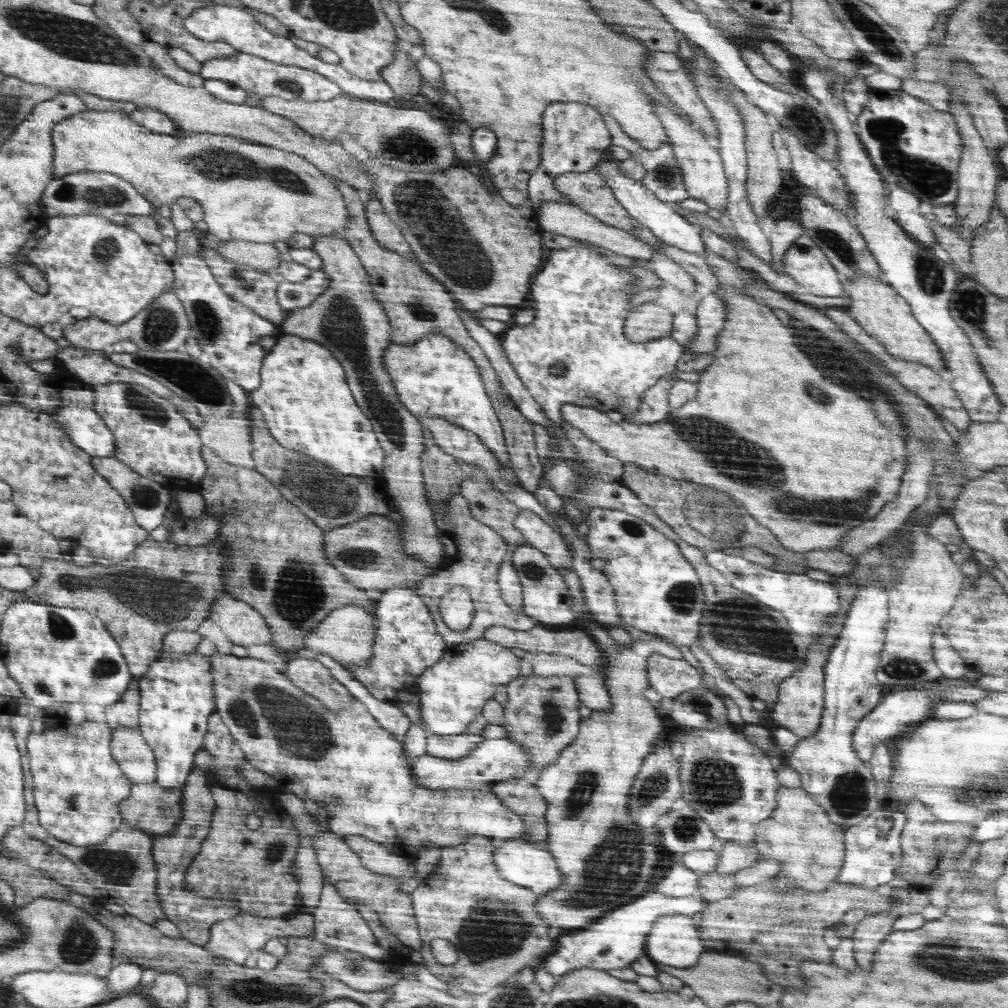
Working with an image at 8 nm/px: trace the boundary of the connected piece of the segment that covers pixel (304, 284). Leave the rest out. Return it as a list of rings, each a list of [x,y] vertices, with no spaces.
[[[319,269],[298,282],[282,281],[281,286],[278,287],[278,300],[281,301],[282,308],[287,311],[304,309],[328,288],[329,276]]]

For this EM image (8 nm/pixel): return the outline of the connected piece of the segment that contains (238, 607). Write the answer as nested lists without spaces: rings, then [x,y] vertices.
[[[228,592],[217,596],[211,617],[235,645],[253,646],[272,643],[273,633],[261,612],[253,605],[232,597]]]

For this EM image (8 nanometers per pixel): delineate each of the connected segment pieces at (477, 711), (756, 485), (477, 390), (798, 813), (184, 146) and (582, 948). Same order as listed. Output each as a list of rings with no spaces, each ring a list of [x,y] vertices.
[[[478,639],[449,645],[445,658],[430,667],[416,682],[421,697],[421,721],[432,735],[461,735],[483,714],[485,704],[501,684],[508,685],[520,675],[519,658],[504,645]]]
[[[706,249],[704,258],[719,280],[719,290],[714,293],[727,302],[729,314],[723,331],[717,336],[717,349],[712,352],[713,363],[699,373],[700,382],[694,399],[684,403],[680,409],[672,409],[669,416],[656,426],[624,420],[615,423],[606,413],[574,404],[561,408],[562,418],[574,428],[580,428],[590,441],[602,446],[606,453],[624,464],[634,462],[646,472],[697,482],[712,487],[715,492],[732,494],[731,500],[740,501],[750,516],[758,524],[768,527],[788,550],[801,553],[836,549],[841,536],[874,519],[886,503],[897,497],[907,463],[906,442],[876,418],[868,401],[873,401],[878,395],[878,388],[874,386],[872,373],[850,356],[850,350],[845,349],[844,352],[833,340],[814,338],[808,343],[808,337],[798,336],[798,344],[810,352],[810,362],[808,356],[796,348],[790,328],[780,324],[769,306],[756,302],[745,293],[748,287],[762,282],[758,273],[748,269],[740,259],[733,262],[711,250]]]
[[[431,332],[423,336],[414,344],[394,344],[385,350],[386,376],[390,377],[390,382],[394,386],[394,392],[398,395],[398,400],[405,405],[418,420],[440,417],[450,423],[454,423],[466,430],[475,432],[480,438],[480,442],[490,448],[494,458],[499,460],[501,470],[499,476],[510,486],[510,488],[520,487],[516,471],[514,471],[512,461],[509,456],[509,448],[505,444],[505,434],[501,420],[496,412],[496,408],[486,390],[485,380],[481,376],[480,367],[473,360],[473,357],[461,348],[456,341],[446,336],[444,332]]]
[[[784,787],[777,792],[778,806],[771,818],[780,822],[765,822],[757,827],[756,854],[764,860],[780,860],[781,870],[776,874],[780,880],[778,888],[790,890],[798,886],[808,892],[824,892],[832,886],[830,882],[836,880],[845,864],[845,829],[827,817],[810,793],[806,806],[804,796],[801,788],[786,790]]]
[[[83,111],[77,115],[72,115],[69,119],[64,120],[62,123],[58,123],[53,127],[52,143],[54,144],[54,179],[61,178],[65,175],[70,175],[78,172],[108,172],[115,176],[120,176],[123,180],[129,181],[131,185],[142,196],[147,197],[154,207],[158,209],[155,212],[154,218],[160,218],[159,207],[162,204],[174,204],[181,196],[187,196],[196,199],[200,206],[203,208],[205,214],[204,220],[208,225],[208,231],[214,236],[217,236],[222,241],[225,240],[245,240],[256,243],[274,244],[274,242],[286,242],[290,246],[290,240],[294,234],[298,232],[306,234],[313,238],[321,236],[322,234],[335,234],[345,238],[345,226],[349,223],[349,207],[345,203],[345,199],[342,196],[340,189],[334,184],[328,177],[326,177],[321,169],[317,165],[307,161],[305,157],[298,156],[293,152],[286,152],[285,149],[279,149],[271,147],[270,145],[258,144],[253,141],[247,141],[235,136],[219,135],[209,132],[195,132],[190,136],[165,135],[157,132],[152,132],[146,128],[145,125],[138,124],[134,121],[128,113],[124,111]]]
[[[648,892],[640,896],[638,900],[634,900],[632,904],[616,908],[610,916],[604,915],[602,920],[596,920],[590,928],[562,936],[558,940],[558,952],[552,954],[544,966],[554,976],[556,983],[564,974],[585,966],[603,971],[610,970],[610,968],[629,967],[631,962],[644,952],[644,942],[652,929],[654,920],[658,920],[660,916],[668,916],[668,914],[693,916],[696,912],[702,912],[707,907],[707,903],[697,895],[672,898],[658,894],[658,892]]]

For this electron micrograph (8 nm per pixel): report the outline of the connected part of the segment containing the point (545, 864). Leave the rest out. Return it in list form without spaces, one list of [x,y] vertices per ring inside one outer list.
[[[522,838],[505,839],[504,844],[493,853],[494,864],[501,876],[512,884],[532,889],[538,898],[558,889],[562,885],[564,876],[558,869],[552,853],[547,852],[546,846],[530,844]]]

